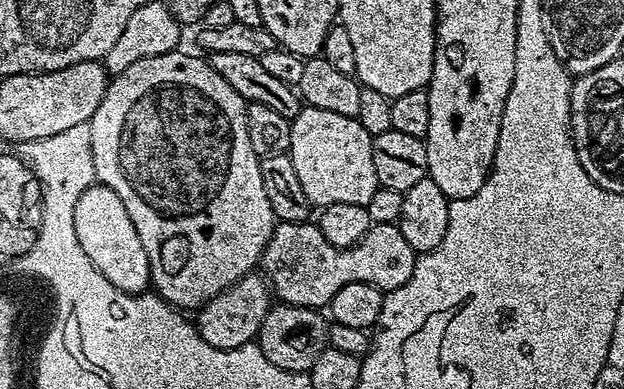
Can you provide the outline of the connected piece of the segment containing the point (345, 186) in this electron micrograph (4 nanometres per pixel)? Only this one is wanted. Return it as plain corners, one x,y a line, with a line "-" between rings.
302,107
299,115
292,117
289,125
291,130
291,146
287,155
295,166
295,174
299,178
299,186
303,186
303,194
309,199
310,205
318,209
331,206
335,202
355,202
368,206
371,194
379,187
375,178
375,161
371,159
373,137
363,130
363,126
354,117
343,114
331,114
331,110

